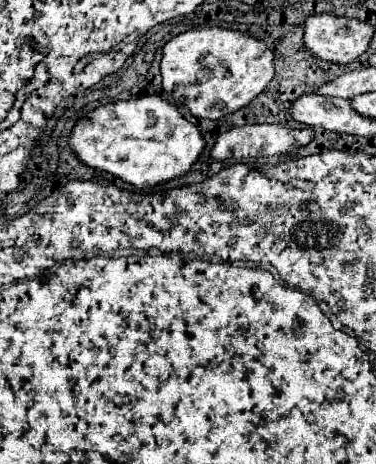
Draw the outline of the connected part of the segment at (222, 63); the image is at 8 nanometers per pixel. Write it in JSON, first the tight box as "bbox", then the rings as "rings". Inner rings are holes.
{"bbox":[162,28,274,120],"rings":[[[198,28],[178,34],[162,48],[162,86],[196,118],[218,120],[252,102],[274,78],[274,54],[262,40],[226,28]]]}

